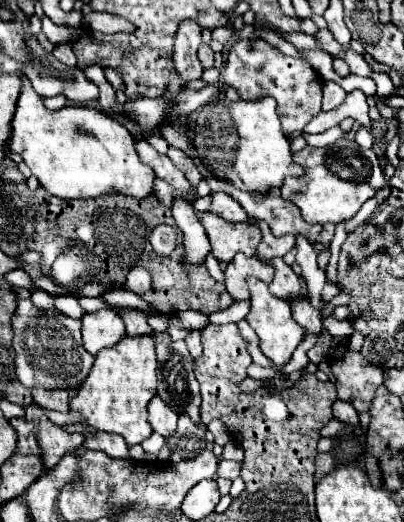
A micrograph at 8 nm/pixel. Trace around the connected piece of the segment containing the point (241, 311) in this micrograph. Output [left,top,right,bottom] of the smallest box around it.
[209,301,249,325]

